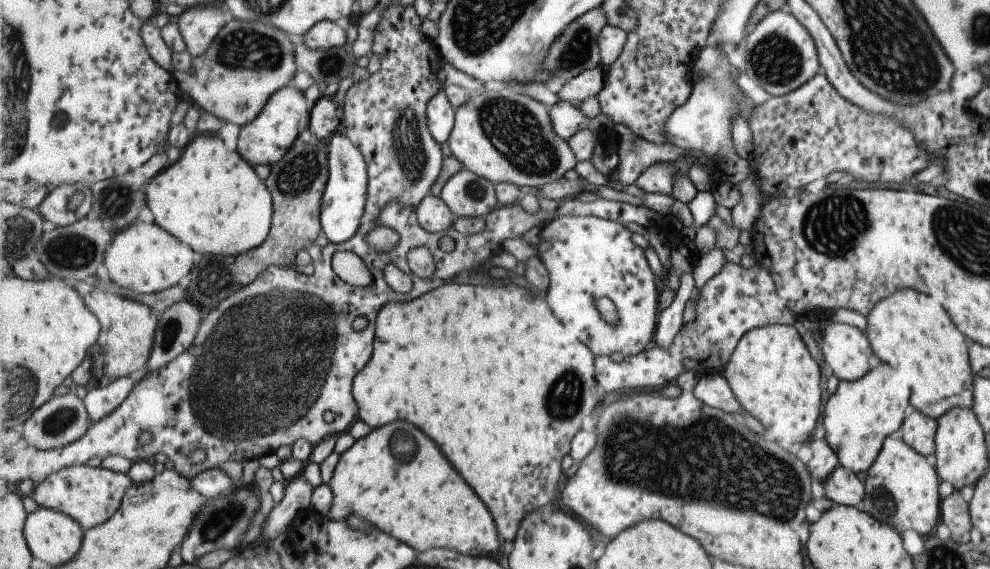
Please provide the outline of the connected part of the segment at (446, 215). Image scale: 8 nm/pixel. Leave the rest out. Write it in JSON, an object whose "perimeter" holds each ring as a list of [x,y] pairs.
{"perimeter":[[[433,194],[427,195],[418,204],[415,213],[420,225],[430,233],[446,231],[453,226],[457,217],[441,196]]]}

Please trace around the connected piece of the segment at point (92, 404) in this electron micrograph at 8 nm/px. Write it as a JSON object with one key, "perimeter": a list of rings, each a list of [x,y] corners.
{"perimeter":[[[121,377],[107,386],[101,387],[95,384],[91,387],[83,399],[86,401],[86,409],[92,424],[117,411],[129,398],[135,385],[131,378]]]}

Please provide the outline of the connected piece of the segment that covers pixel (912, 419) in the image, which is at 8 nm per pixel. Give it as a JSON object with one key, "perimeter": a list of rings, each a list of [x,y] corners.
{"perimeter":[[[909,408],[905,413],[897,434],[903,442],[921,456],[933,454],[936,419]]]}

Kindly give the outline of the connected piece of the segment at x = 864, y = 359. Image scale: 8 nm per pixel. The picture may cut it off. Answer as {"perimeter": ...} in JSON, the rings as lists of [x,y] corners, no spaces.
{"perimeter":[[[828,317],[820,319],[820,328],[817,336],[821,340],[818,347],[824,363],[829,369],[829,372],[834,374],[839,381],[858,379],[869,371],[870,366],[872,366],[875,360],[864,332],[854,326],[847,325],[847,323],[835,323],[828,319]]]}

